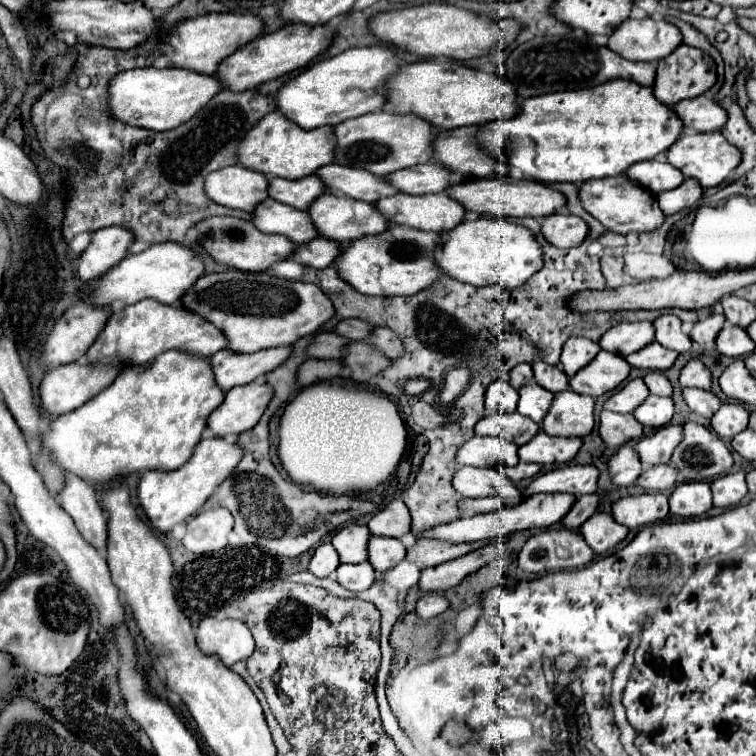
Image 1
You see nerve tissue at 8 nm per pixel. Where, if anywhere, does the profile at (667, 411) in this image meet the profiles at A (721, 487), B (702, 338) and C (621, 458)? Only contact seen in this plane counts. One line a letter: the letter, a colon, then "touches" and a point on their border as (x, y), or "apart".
A: apart
B: apart
C: apart

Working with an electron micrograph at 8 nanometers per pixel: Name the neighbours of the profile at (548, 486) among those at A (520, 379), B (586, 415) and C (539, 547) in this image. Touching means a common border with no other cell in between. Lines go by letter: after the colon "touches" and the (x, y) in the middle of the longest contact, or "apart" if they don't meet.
A: apart
B: apart
C: apart

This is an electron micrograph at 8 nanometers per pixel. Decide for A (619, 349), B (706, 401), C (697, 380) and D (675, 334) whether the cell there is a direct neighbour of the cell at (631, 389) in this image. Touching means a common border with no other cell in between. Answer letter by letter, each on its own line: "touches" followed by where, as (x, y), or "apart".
A: apart
B: apart
C: apart
D: apart

